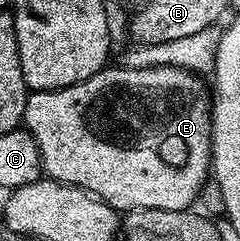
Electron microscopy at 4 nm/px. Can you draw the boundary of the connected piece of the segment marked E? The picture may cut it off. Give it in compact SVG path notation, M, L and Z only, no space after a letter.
M109 65L94 76L61 90L34 90L29 93L24 109L23 129L30 131L40 149L40 165L43 173L56 182L76 186L96 195L117 212L127 212L138 208L166 208L167 210L187 210L201 197L204 182L210 178L212 168L212 112L210 109L210 90L204 87L203 77L182 67L124 67Z

